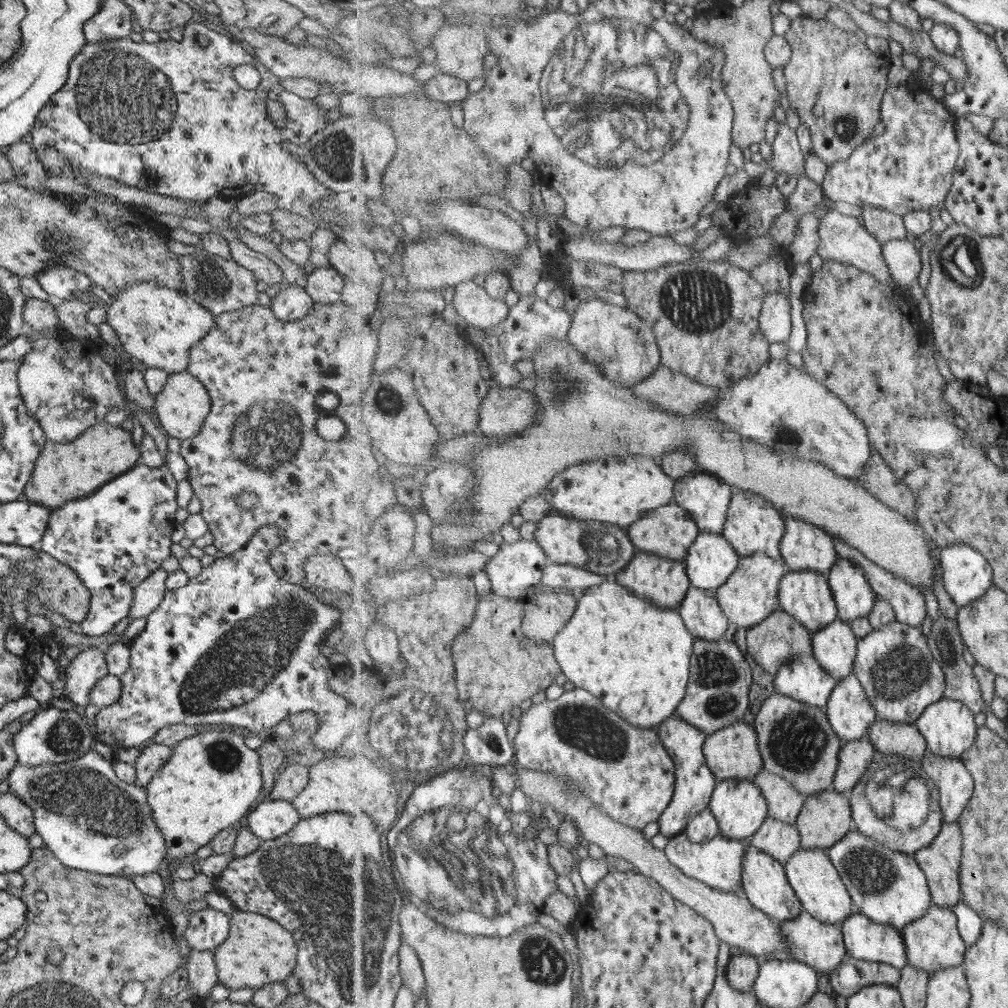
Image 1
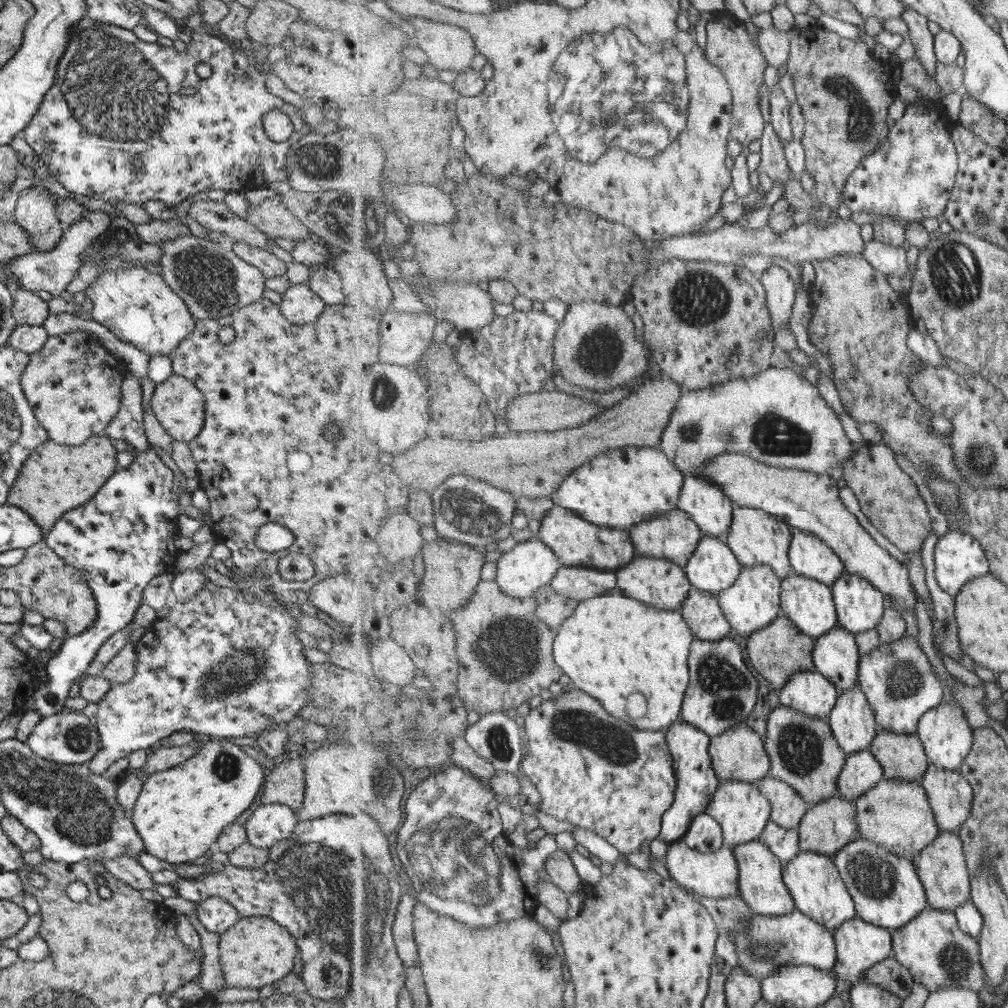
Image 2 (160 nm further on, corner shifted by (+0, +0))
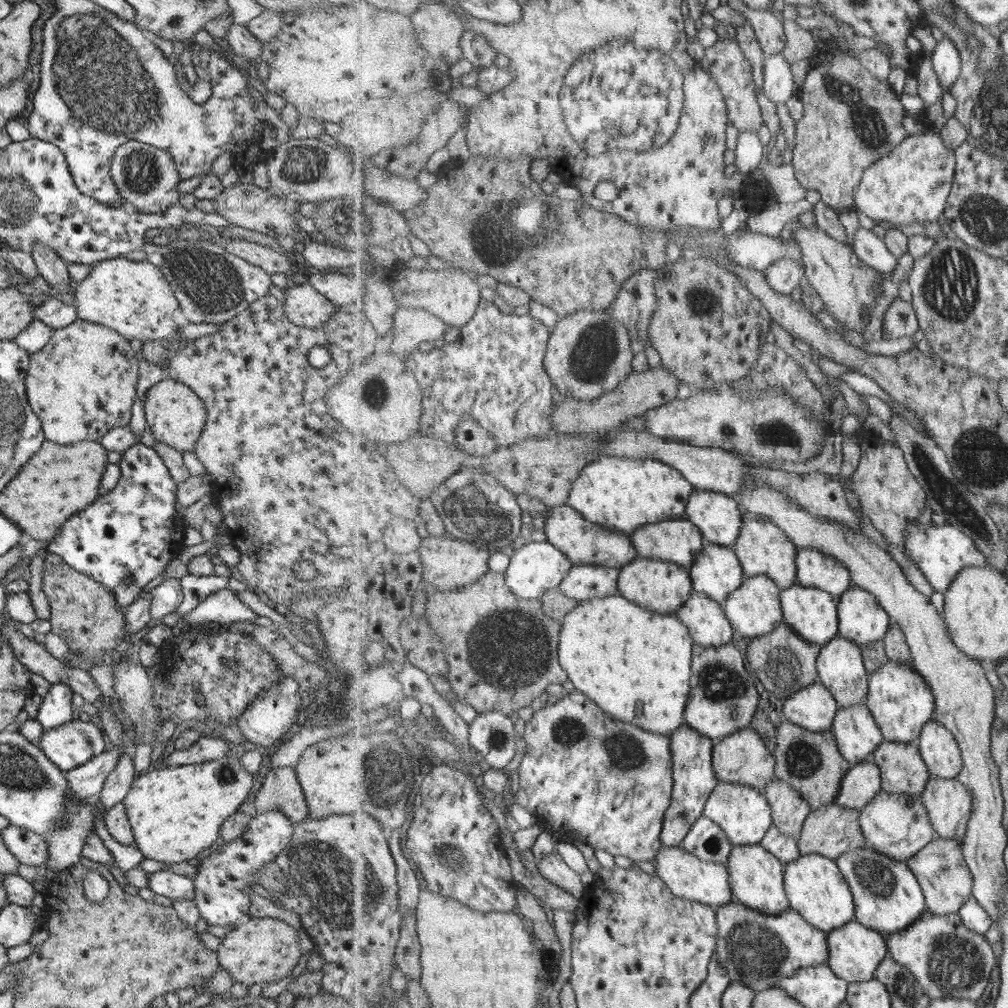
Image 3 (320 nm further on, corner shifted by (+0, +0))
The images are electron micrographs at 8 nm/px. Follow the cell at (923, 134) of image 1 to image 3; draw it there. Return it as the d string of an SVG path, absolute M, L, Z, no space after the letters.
M926 121L921 134L909 136L885 159L878 161L864 173L861 185L856 190L855 210L873 219L885 220L904 227L913 223L936 222L941 214L945 214L949 196L952 195L956 180L956 151L949 149L942 139L941 133L935 133L933 127Z

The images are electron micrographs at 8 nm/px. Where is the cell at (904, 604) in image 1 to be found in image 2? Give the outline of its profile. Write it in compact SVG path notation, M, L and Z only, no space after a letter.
M728 452L709 459L702 471L695 475L724 489L736 506L761 508L769 514L782 516L792 528L812 532L842 558L847 571L857 573L876 585L885 594L888 604L897 603L904 611L915 608L916 589L908 567L881 548L867 530L863 530L857 516L843 504L837 481L830 474L774 467L743 453Z

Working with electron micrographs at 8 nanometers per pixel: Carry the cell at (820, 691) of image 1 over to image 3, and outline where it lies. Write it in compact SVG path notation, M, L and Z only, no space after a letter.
M818 680L784 701L783 719L807 731L829 731L838 711L837 698Z

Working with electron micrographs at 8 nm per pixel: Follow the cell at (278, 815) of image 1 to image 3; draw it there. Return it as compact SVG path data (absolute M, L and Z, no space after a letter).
M268 810L259 812L255 817L251 817L246 824L246 829L236 838L225 841L218 853L212 853L207 858L202 858L196 866L196 873L192 883L195 888L193 891L193 902L197 907L199 917L209 925L225 926L228 924L238 924L241 922L249 908L249 892L251 884L256 879L256 872L265 864L275 860L276 856L287 846L291 840L294 824L278 810Z

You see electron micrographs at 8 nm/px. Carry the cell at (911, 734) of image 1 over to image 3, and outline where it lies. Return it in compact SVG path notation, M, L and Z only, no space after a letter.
M883 741L871 756L882 775L882 788L921 795L928 786L930 771L917 743Z

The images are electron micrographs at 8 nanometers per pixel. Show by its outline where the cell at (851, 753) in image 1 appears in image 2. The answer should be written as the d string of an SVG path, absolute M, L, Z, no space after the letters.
M861 750L848 755L838 780L838 796L855 801L881 783L884 768L871 750Z

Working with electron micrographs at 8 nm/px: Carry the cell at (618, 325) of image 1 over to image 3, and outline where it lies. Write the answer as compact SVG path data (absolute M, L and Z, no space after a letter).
M580 309L556 323L550 335L544 365L562 398L579 398L588 401L617 388L620 382L633 372L631 362L635 358L636 351L637 348L633 346L628 328L619 320L615 320L607 309L601 311Z

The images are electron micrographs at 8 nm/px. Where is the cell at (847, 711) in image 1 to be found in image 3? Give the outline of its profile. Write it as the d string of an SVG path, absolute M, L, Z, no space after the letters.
M866 704L838 711L831 729L841 754L851 766L870 760L884 741L884 733Z

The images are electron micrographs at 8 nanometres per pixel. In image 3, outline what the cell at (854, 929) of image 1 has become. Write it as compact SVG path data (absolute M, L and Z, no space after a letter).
M857 920L848 922L844 927L828 933L828 943L828 965L838 977L850 983L875 979L877 968L890 955L886 934L877 929L867 928Z

